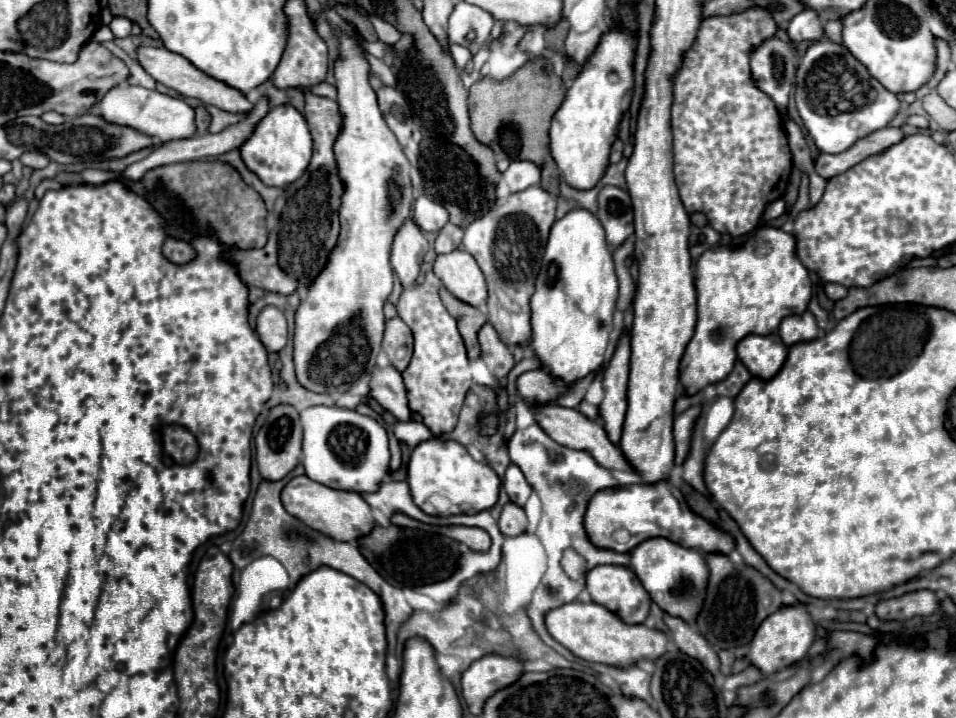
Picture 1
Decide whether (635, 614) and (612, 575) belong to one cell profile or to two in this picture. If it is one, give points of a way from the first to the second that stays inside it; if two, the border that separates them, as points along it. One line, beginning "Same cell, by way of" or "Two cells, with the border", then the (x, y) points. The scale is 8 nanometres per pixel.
Same cell, by way of (626, 615), (629, 589)

